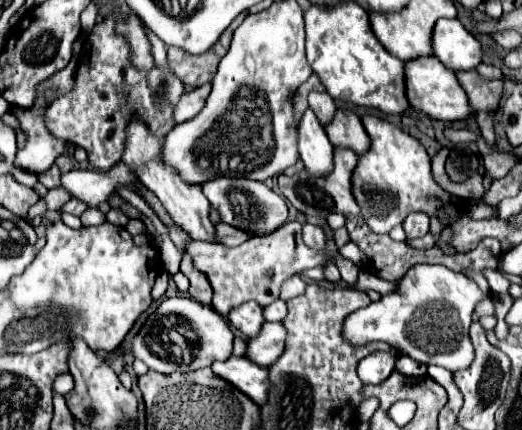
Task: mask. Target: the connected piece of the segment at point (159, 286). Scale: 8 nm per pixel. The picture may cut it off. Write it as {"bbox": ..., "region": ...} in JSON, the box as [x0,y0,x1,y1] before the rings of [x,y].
{"bbox":[151,270,169,300],"region":[[[161,270],[161,272],[159,272],[159,276],[157,276],[157,280],[155,280],[153,292],[151,292],[153,300],[159,300],[159,298],[165,294],[165,290],[167,290],[167,284],[169,284],[169,272]]]}

